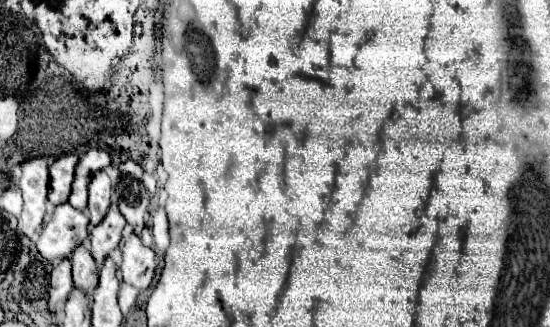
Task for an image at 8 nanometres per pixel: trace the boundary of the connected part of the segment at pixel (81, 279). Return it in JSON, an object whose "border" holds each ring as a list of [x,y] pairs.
{"border":[[[78,245],[78,249],[74,249],[74,255],[70,259],[72,259],[74,285],[92,297],[92,291],[98,285],[98,267],[90,251],[84,245]]]}

